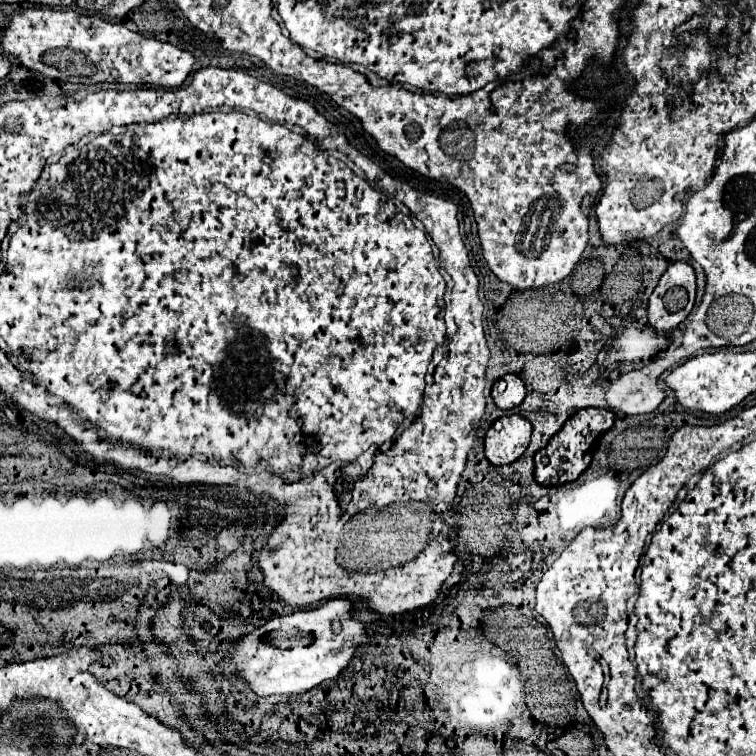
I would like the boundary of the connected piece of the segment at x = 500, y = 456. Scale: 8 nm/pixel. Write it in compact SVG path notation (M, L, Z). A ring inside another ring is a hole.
M501 416L485 434L485 456L493 466L515 462L527 448L531 424L523 416Z

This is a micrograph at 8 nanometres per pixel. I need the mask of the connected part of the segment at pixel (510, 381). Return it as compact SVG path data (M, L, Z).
M505 374L503 380L507 382L507 390L505 392L495 392L493 390L493 400L495 400L497 408L511 410L511 408L515 408L515 406L519 406L523 402L523 398L525 398L525 384L515 374Z

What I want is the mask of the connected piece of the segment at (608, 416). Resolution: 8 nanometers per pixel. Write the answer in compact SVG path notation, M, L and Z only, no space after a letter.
M585 408L575 412L563 428L549 440L547 448L539 450L535 454L535 480L543 486L559 486L565 482L575 480L591 462L593 442L599 434L607 432L613 426L615 414L611 410L599 410L599 408Z

